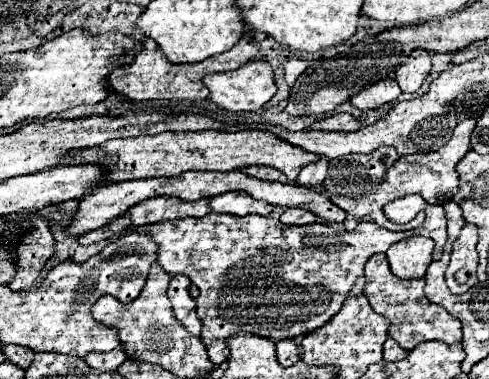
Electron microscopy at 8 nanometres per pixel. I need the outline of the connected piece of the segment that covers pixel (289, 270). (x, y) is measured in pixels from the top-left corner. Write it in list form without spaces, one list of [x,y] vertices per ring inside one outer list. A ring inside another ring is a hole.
[[[429,205],[429,211],[427,211],[427,217],[423,221],[421,227],[417,229],[411,229],[411,231],[389,231],[389,229],[381,229],[377,227],[375,223],[359,223],[359,227],[351,233],[347,231],[335,231],[327,225],[321,225],[321,223],[311,223],[311,225],[303,225],[303,227],[295,227],[295,225],[283,225],[281,221],[273,219],[273,217],[261,217],[261,215],[245,215],[245,217],[233,217],[233,215],[217,215],[217,213],[207,213],[205,217],[199,217],[199,219],[179,219],[179,221],[161,221],[157,225],[147,225],[147,227],[131,227],[123,233],[129,233],[129,231],[149,231],[149,235],[153,235],[155,243],[159,245],[159,257],[157,257],[157,263],[165,269],[165,273],[169,273],[171,277],[173,275],[187,275],[199,289],[199,297],[197,297],[197,315],[199,319],[203,321],[203,331],[201,331],[201,343],[205,345],[207,353],[209,353],[209,359],[213,363],[223,363],[227,359],[227,347],[225,347],[225,339],[237,331],[247,331],[247,333],[253,333],[253,335],[259,335],[259,337],[269,337],[273,341],[279,341],[279,339],[293,339],[293,337],[299,337],[299,335],[307,335],[319,327],[323,327],[343,305],[343,301],[349,297],[349,293],[353,291],[353,295],[361,295],[363,293],[363,285],[365,285],[365,277],[363,277],[363,265],[367,263],[367,259],[375,253],[385,253],[393,243],[409,237],[409,235],[425,235],[425,237],[431,237],[435,241],[435,259],[441,259],[443,255],[443,247],[447,243],[447,221],[445,221],[445,209],[441,205]]]

